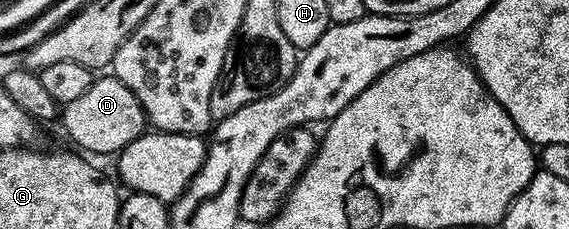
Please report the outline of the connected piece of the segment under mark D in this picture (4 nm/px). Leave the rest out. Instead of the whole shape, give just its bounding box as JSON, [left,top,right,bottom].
[59,75,147,155]

